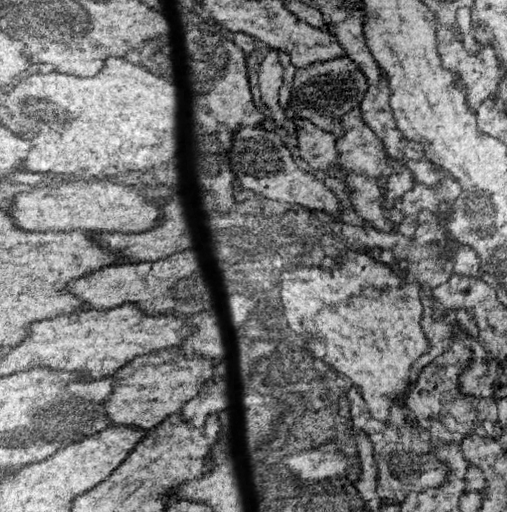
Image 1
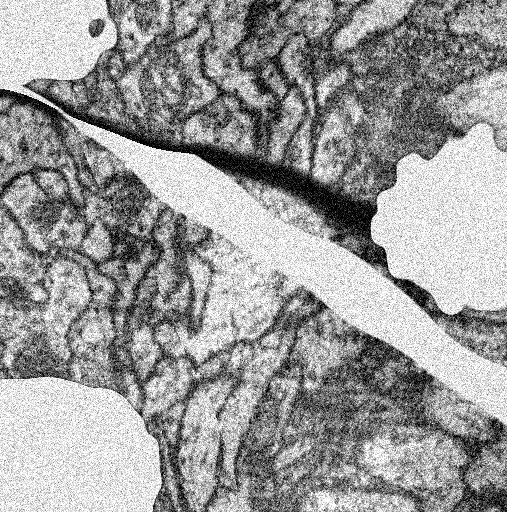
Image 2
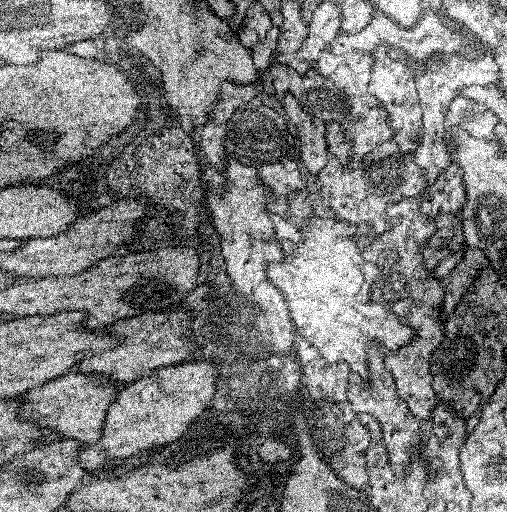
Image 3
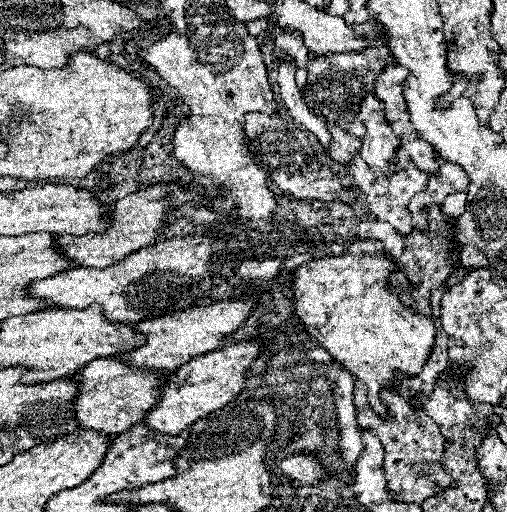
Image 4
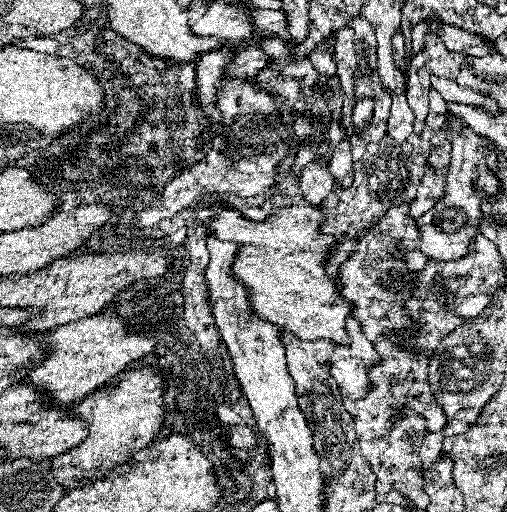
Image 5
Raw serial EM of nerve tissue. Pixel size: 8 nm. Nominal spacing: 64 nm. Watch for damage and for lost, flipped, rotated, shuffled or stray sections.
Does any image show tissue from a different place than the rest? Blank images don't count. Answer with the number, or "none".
none

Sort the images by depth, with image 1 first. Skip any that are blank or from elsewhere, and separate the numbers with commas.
1, 4, 3, 5, 2

